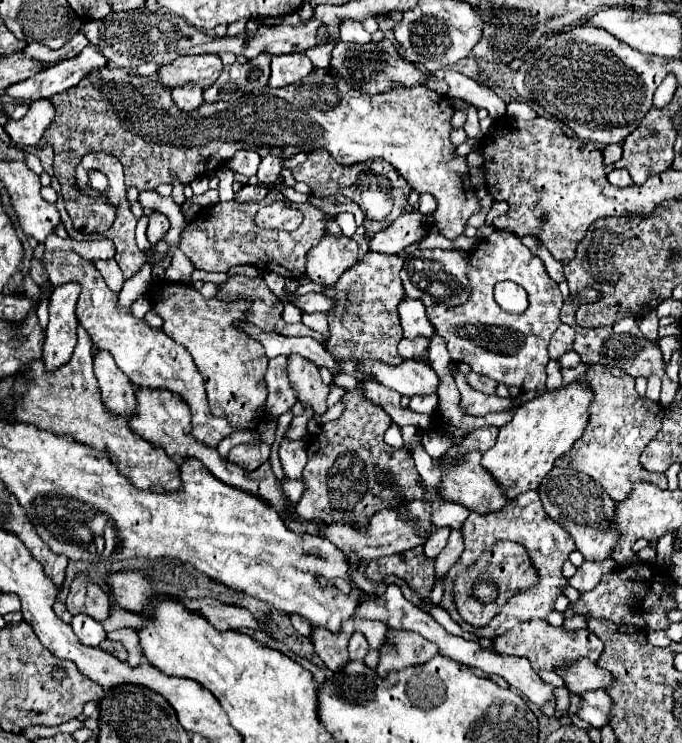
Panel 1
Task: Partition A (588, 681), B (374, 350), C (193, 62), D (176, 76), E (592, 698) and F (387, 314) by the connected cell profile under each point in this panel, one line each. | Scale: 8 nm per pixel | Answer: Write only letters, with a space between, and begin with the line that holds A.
A
B F
C D
E

